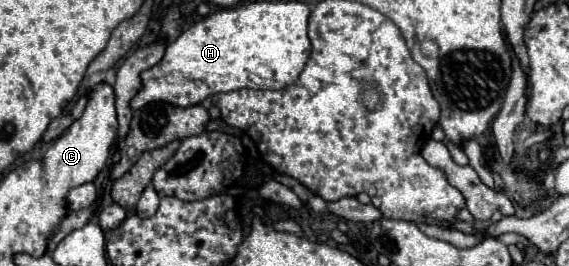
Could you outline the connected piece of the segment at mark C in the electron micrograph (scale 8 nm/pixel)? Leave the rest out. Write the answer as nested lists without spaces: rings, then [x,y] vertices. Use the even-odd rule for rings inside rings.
[[[105,81],[89,87],[87,91],[87,107],[79,119],[73,121],[73,125],[51,143],[49,151],[43,157],[43,201],[45,203],[59,203],[67,197],[71,187],[89,183],[97,177],[97,173],[103,169],[105,161],[109,159],[111,145],[115,141],[118,121],[115,115],[115,95],[113,87]]]

